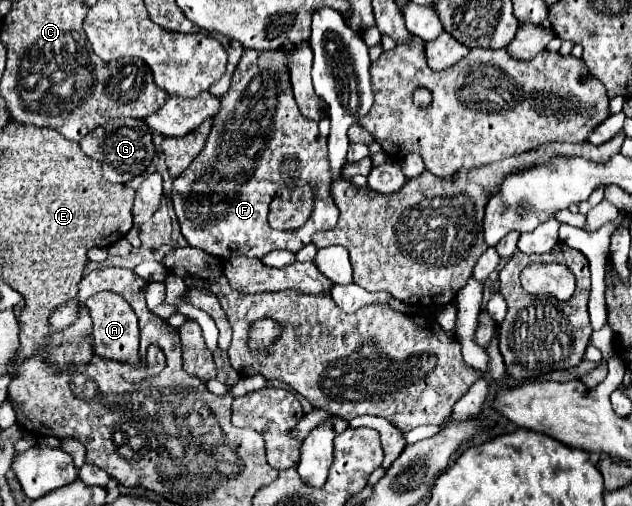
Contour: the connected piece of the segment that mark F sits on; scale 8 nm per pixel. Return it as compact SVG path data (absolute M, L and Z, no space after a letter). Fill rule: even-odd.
M244 49L232 85L222 97L222 109L218 117L214 117L204 151L196 157L194 165L174 181L174 211L182 235L192 247L218 257L242 253L246 257L262 259L262 255L274 249L296 253L310 243L316 231L332 229L336 225L338 207L328 193L328 139L320 135L318 121L304 117L294 101L288 57L288 49ZM288 157L294 157L300 167L300 177L296 181L316 183L316 203L312 217L306 223L306 231L276 231L268 223L270 201L278 191L278 183L282 183L280 167Z

